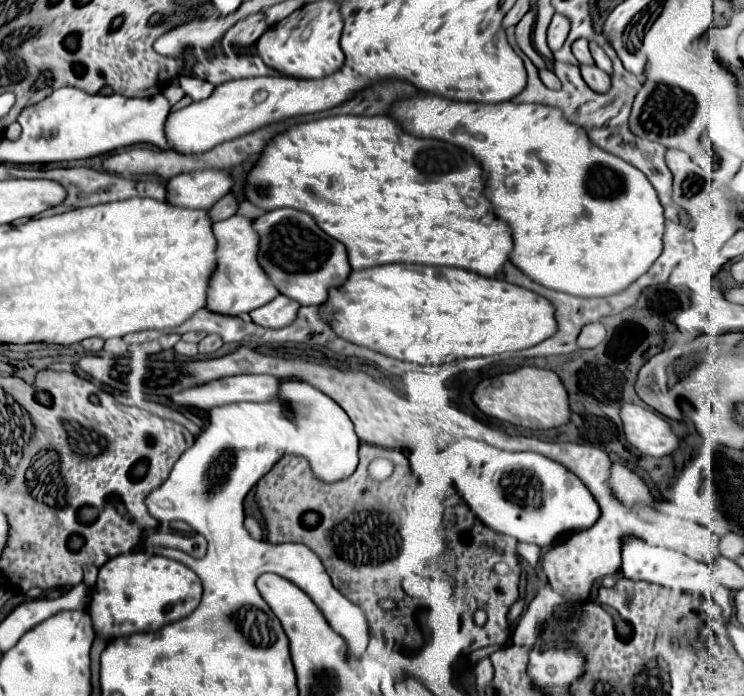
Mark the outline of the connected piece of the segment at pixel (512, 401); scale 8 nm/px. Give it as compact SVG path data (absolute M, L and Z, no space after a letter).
M521 367L513 373L501 373L497 377L483 379L473 393L473 401L489 417L535 431L561 427L569 423L571 417L569 395L559 375L539 367Z

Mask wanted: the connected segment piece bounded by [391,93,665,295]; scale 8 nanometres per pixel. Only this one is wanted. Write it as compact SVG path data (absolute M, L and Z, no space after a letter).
M417 93L415 97L407 99L407 101L399 101L393 105L391 115L403 125L405 131L417 135L417 137L431 137L431 139L441 139L441 141L449 141L453 145L463 147L465 151L473 153L475 159L483 165L485 175L487 175L487 191L485 195L489 195L487 199L491 201L491 207L495 211L495 215L503 221L507 221L511 225L511 233L513 233L513 253L511 253L511 261L523 271L527 273L533 281L555 289L555 291L565 291L571 295L579 295L579 293L617 293L617 291L625 291L633 281L637 281L643 273L649 271L649 267L655 263L655 259L661 255L663 251L663 233L665 233L665 215L663 215L663 205L659 201L657 191L653 189L653 185L649 183L649 179L633 165L629 165L627 161L623 161L621 157L615 157L599 147L595 147L589 137L585 135L583 129L575 127L573 123L567 123L561 115L559 109L555 107L547 107L547 105L517 105L511 101L505 103L495 103L495 105L483 105L483 103L461 103L461 101L449 101L437 95L427 95L427 93Z

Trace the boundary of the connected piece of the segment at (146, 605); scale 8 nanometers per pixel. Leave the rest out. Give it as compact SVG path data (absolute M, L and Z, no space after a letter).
M131 551L109 559L99 569L99 579L91 589L89 615L99 635L115 639L131 633L157 631L167 623L187 617L197 609L201 595L201 579L187 565L161 555Z

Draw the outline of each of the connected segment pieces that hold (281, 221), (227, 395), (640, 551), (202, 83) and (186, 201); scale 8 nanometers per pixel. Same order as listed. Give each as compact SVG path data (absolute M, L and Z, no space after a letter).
M273 209L255 219L255 229L261 235L259 263L283 295L303 305L325 303L329 289L341 287L351 273L345 245L329 235L325 239L325 231L321 231L307 213L297 209Z
M235 375L205 383L171 395L171 401L183 407L197 407L211 411L223 403L239 401L273 401L281 381L273 375Z
M623 537L623 545L621 545L621 575L627 579L639 579L639 581L651 581L651 583L659 583L663 587L671 587L671 589L681 589L685 593L701 593L705 597L711 597L713 591L719 587L713 577L711 577L711 567L707 563L701 561L693 561L687 555L681 553L673 553L655 545L645 543L639 537Z
M181 75L177 81L179 81L181 89L185 91L185 95L189 95L193 101L203 101L203 99L207 99L207 97L213 93L213 89L215 89L213 83L207 83L205 79L197 79L197 77Z
M201 169L179 173L167 185L167 201L179 207L209 209L233 187L233 177L225 169Z

